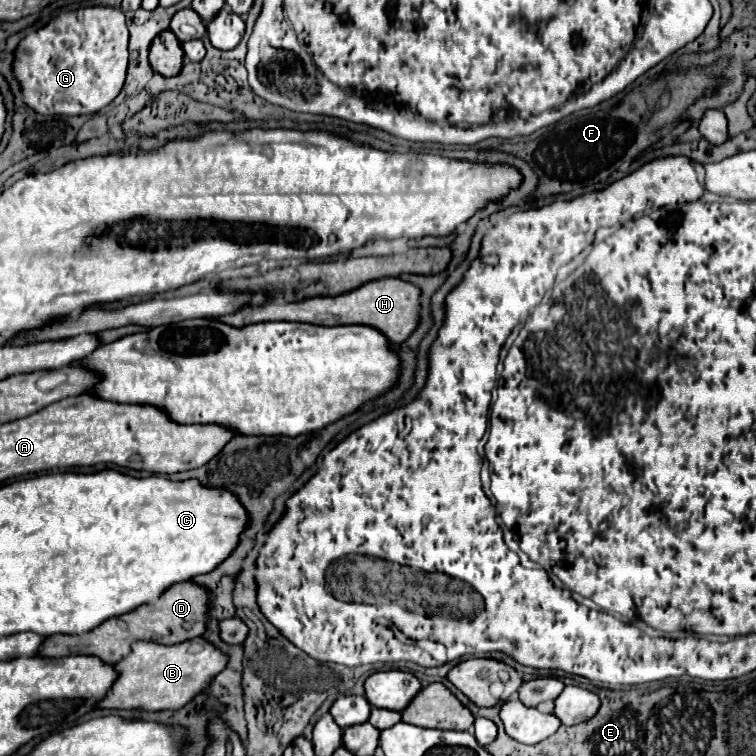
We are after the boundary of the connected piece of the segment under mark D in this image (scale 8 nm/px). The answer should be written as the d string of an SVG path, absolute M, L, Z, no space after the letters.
M192 581L176 583L168 587L158 601L140 605L132 613L108 619L108 625L98 625L96 629L82 635L52 635L42 643L38 657L64 657L64 655L94 655L104 663L116 663L130 653L134 641L154 641L160 645L176 645L192 637L200 637L206 629L208 611L208 591Z

